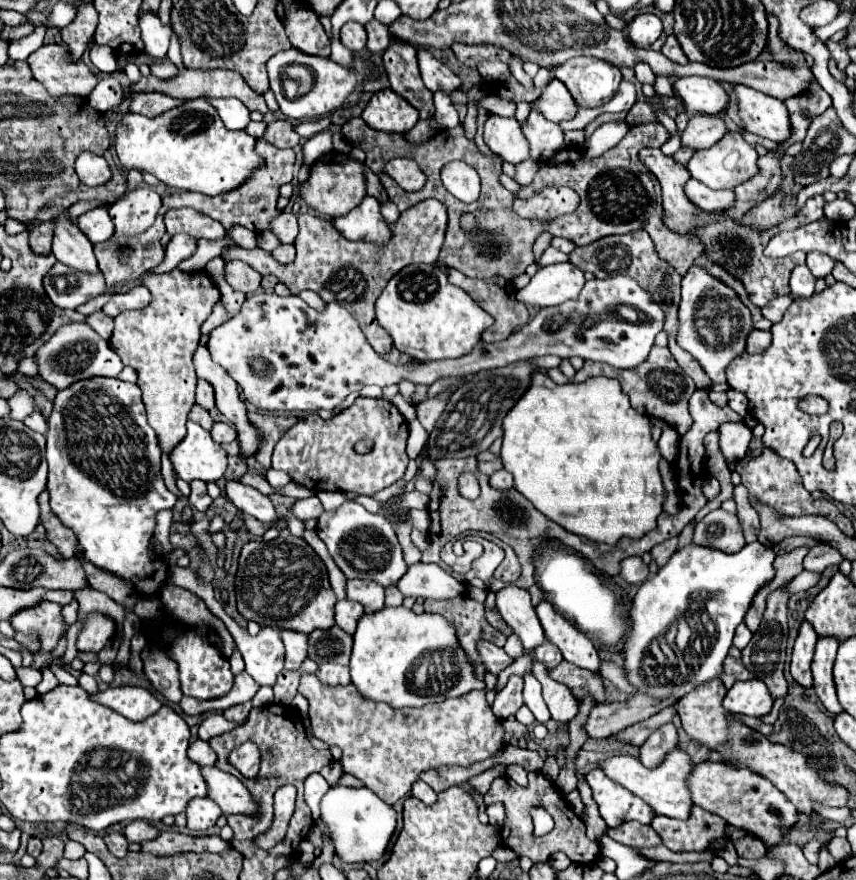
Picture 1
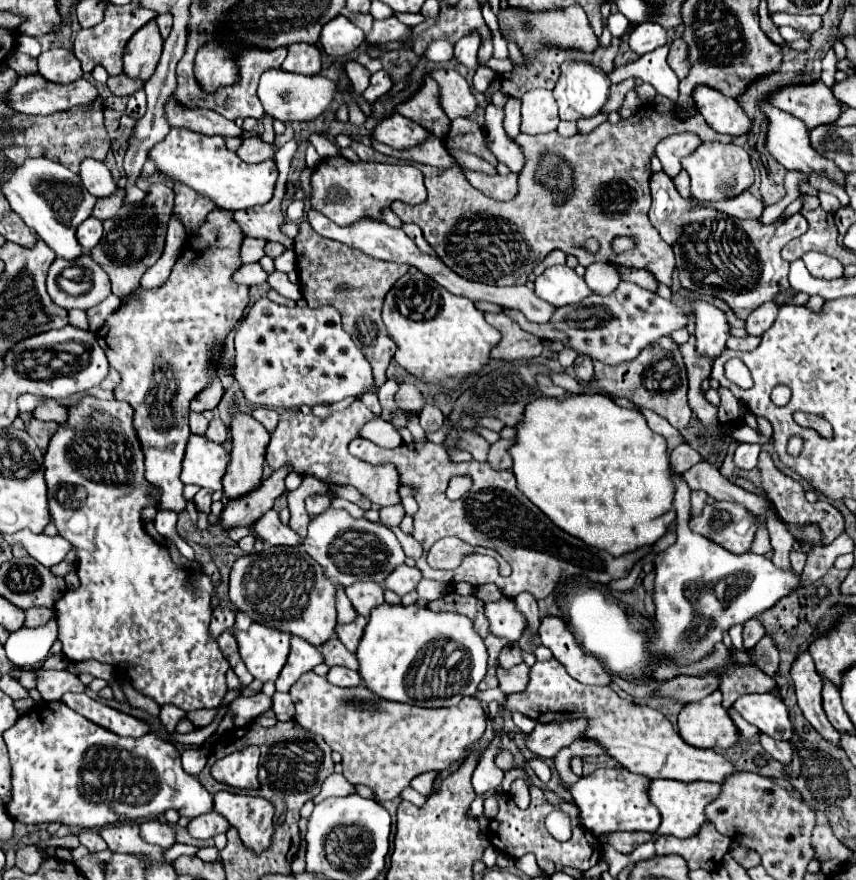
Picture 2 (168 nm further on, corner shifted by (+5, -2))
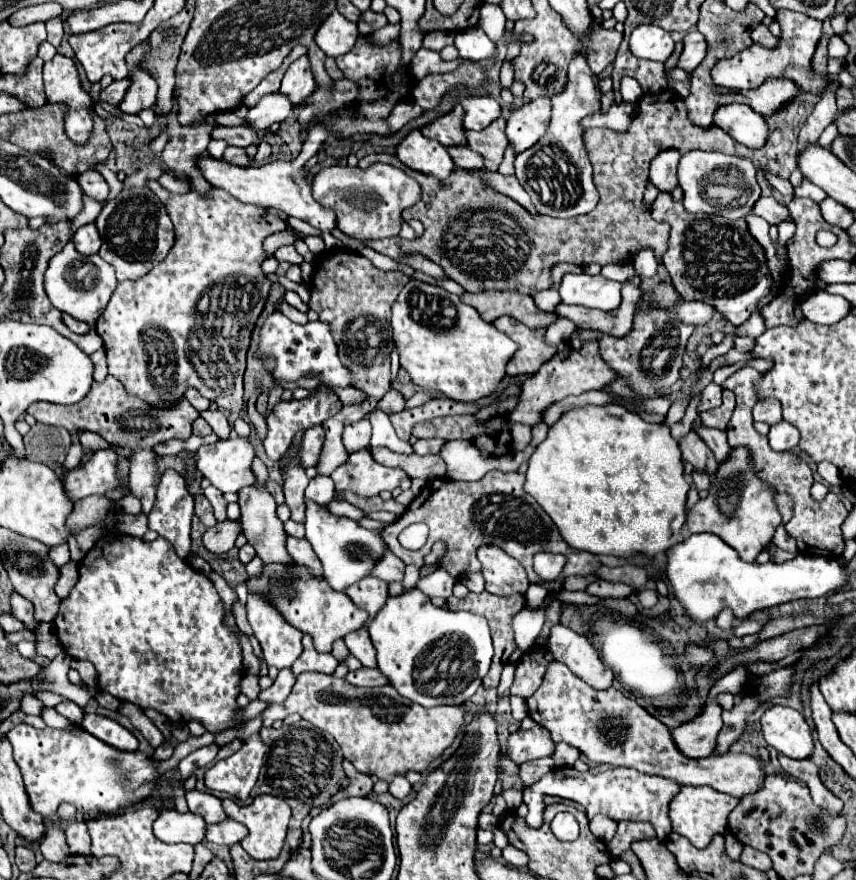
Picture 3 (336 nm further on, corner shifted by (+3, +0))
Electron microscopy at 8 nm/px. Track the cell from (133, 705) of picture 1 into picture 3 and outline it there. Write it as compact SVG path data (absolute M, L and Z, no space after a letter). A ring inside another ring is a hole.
M85 715L81 727L87 733L91 733L93 737L97 737L99 741L103 741L119 751L137 751L137 745L139 745L137 739L113 719L107 719L101 715Z

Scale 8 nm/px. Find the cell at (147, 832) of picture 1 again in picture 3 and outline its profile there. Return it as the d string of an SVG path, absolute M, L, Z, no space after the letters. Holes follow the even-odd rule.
M161 811L159 819L153 825L153 833L163 843L189 843L197 845L205 839L207 823L201 815L191 811Z

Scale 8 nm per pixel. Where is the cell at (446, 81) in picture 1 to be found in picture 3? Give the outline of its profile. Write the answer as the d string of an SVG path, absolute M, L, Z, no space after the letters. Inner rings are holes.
M467 97L461 101L465 109L465 129L481 131L501 117L501 103L493 97Z

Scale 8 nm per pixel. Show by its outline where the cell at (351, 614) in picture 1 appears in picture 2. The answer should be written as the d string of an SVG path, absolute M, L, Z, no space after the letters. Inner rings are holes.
M359 615L359 617L355 617L355 621L351 621L351 623L345 623L345 625L337 623L335 633L337 633L337 637L341 639L341 643L343 643L349 651L355 651L357 641L361 639L361 633L363 633L365 625L367 625L367 619L365 619L363 615Z

